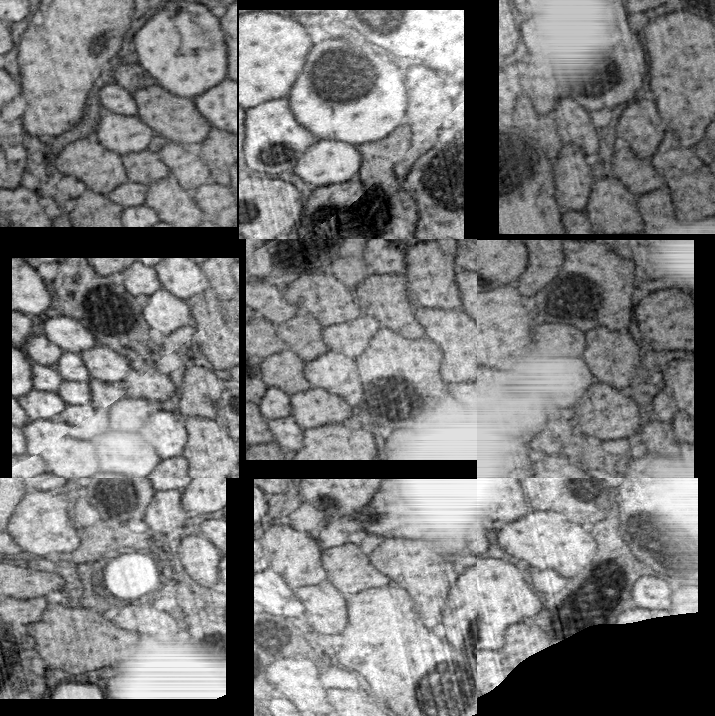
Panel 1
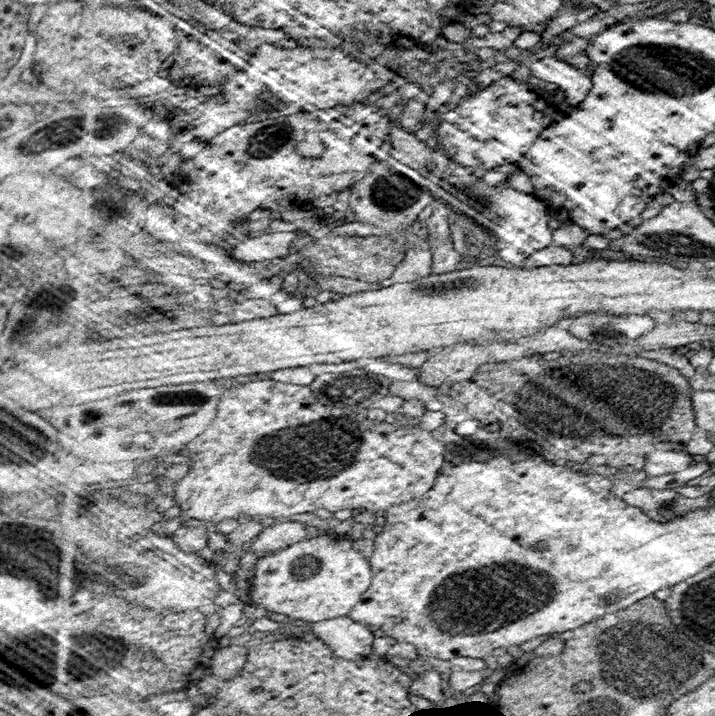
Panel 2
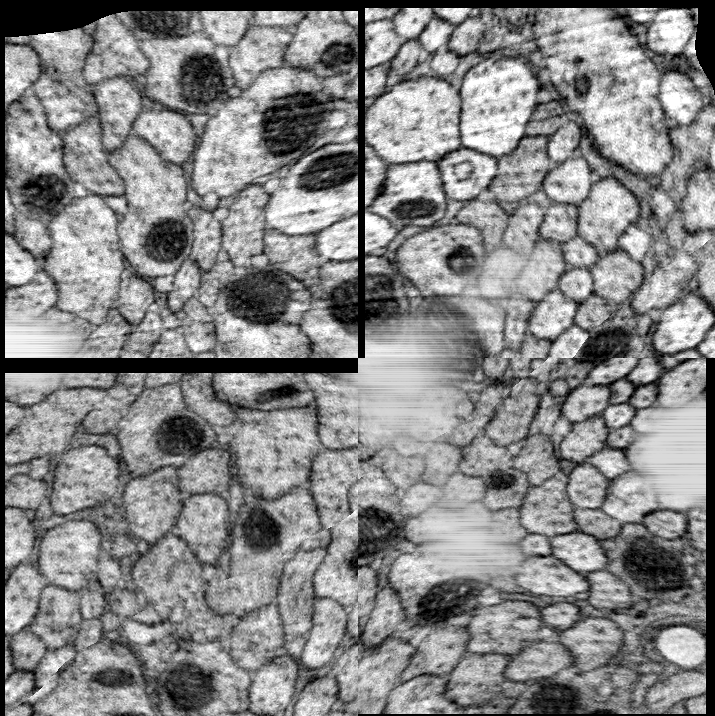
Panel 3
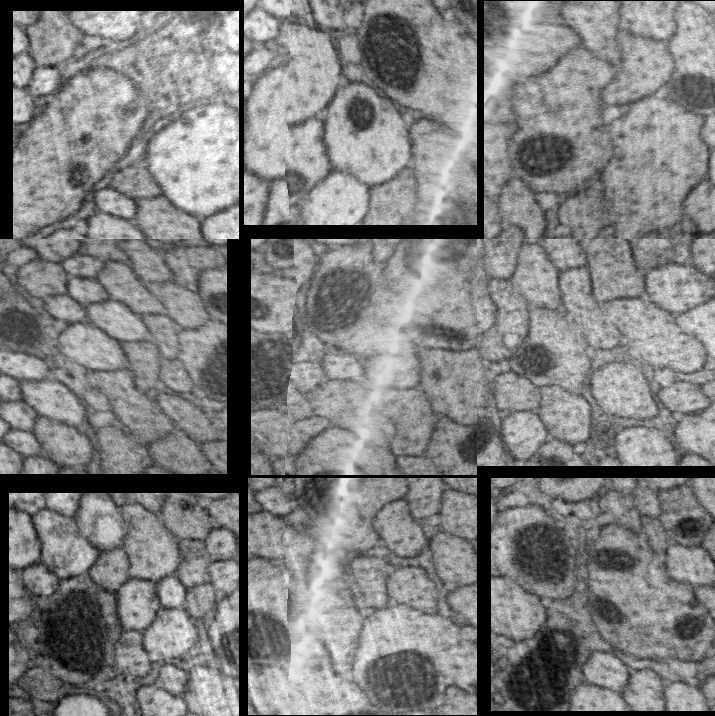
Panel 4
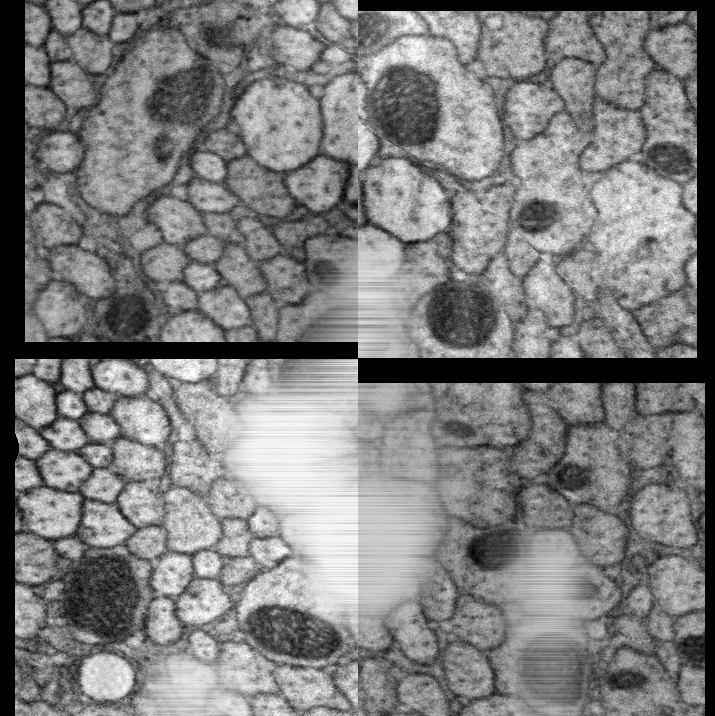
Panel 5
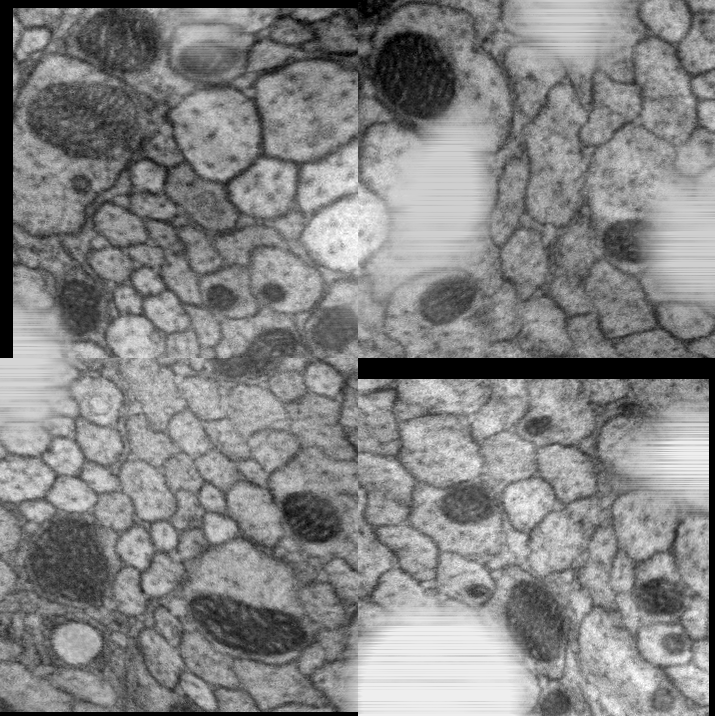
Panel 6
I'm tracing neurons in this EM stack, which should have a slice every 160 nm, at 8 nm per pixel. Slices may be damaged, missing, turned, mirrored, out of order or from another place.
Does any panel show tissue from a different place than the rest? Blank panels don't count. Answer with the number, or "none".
2

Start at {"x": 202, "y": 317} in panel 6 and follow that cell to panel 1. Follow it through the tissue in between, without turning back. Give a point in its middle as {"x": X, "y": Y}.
{"x": 218, "y": 269}

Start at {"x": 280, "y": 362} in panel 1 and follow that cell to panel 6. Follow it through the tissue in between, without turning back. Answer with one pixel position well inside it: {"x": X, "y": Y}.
{"x": 217, "y": 468}

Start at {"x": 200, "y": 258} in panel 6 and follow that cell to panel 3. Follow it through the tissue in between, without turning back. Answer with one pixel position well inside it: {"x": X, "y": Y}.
{"x": 521, "y": 228}

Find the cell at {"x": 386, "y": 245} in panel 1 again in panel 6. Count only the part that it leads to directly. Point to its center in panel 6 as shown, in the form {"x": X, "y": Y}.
{"x": 322, "y": 379}

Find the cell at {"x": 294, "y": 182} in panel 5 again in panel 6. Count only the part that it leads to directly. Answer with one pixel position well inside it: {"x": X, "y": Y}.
{"x": 268, "y": 191}

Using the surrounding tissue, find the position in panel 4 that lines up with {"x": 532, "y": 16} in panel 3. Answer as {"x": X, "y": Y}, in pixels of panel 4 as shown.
{"x": 146, "y": 83}

